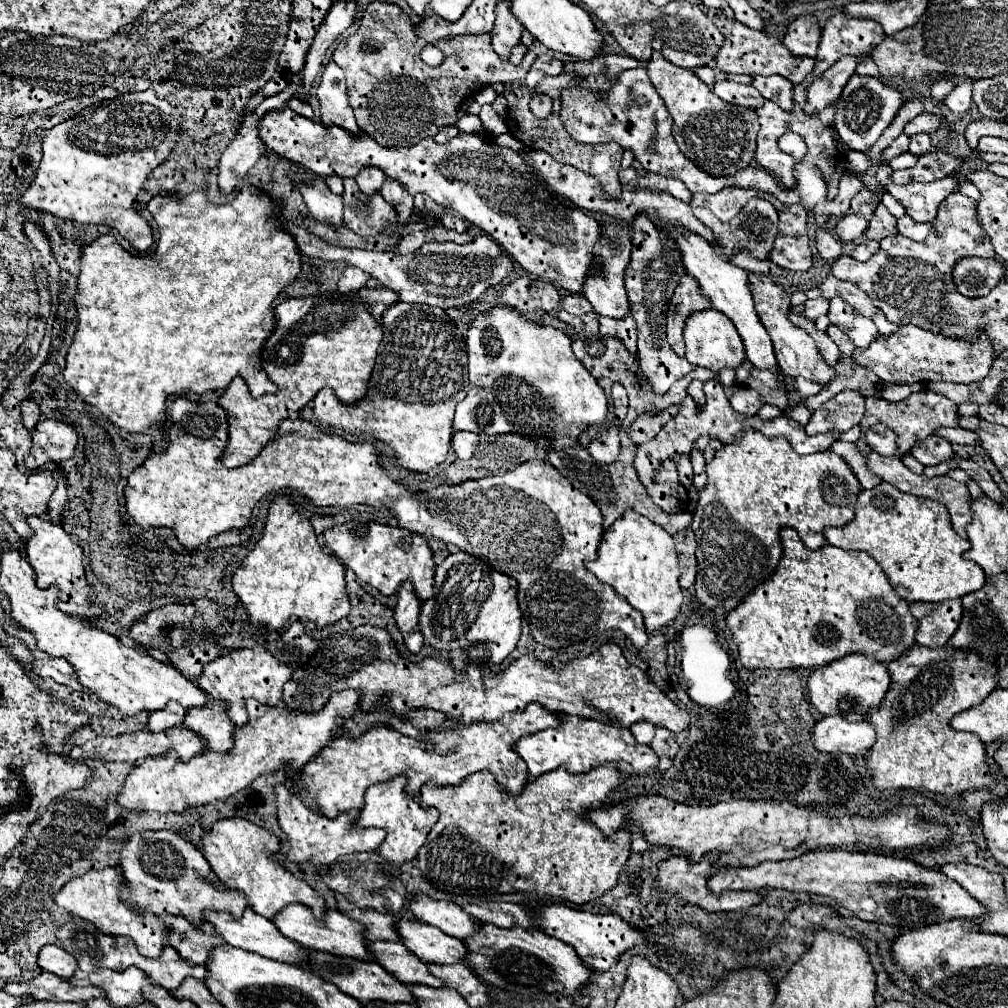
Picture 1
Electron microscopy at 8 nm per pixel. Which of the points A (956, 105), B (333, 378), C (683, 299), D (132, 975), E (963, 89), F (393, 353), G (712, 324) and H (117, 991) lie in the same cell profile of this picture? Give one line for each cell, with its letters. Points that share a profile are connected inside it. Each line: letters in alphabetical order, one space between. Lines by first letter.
A E
B
C
D H
F
G

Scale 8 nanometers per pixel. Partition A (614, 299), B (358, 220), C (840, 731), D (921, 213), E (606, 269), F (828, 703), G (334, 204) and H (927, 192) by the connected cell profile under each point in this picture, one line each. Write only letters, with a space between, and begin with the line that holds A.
A E
B
C
D H
F
G

